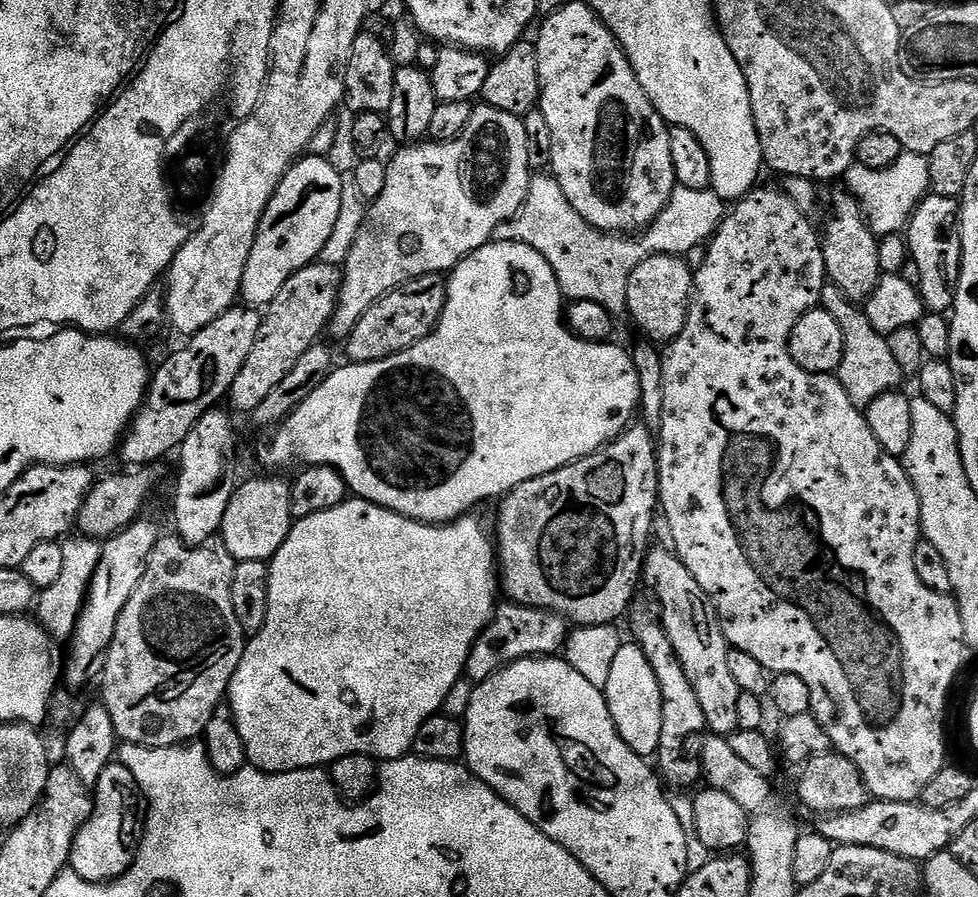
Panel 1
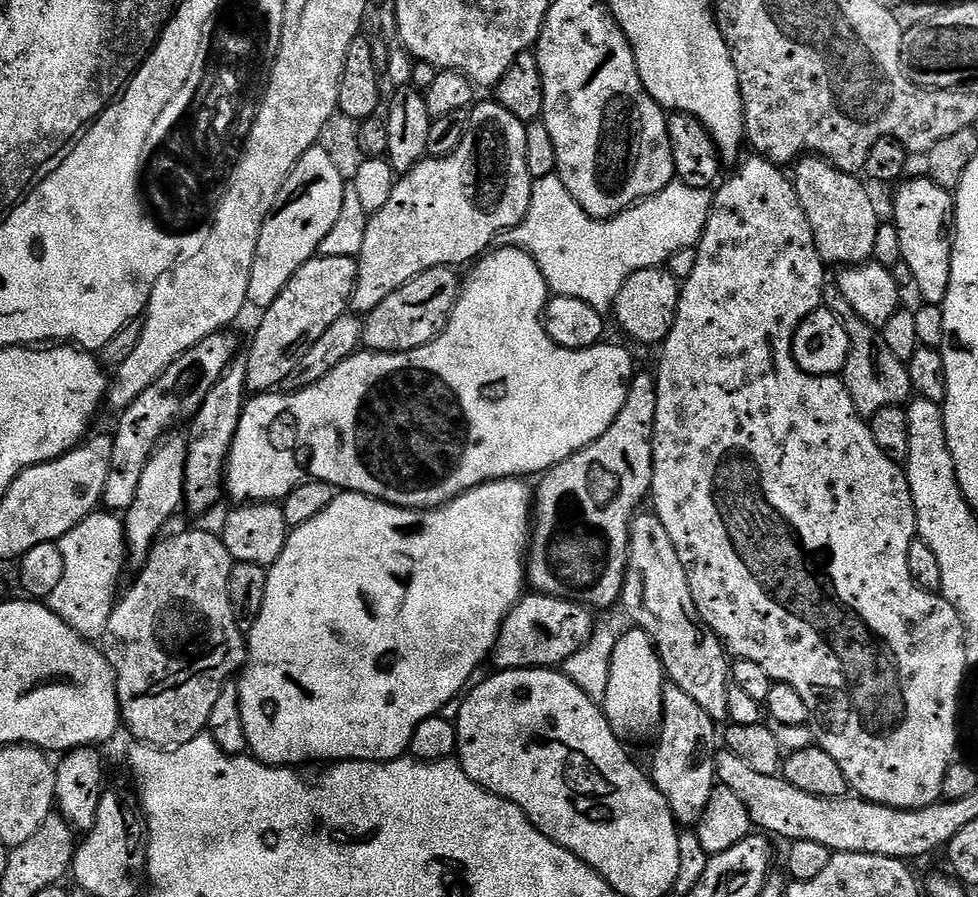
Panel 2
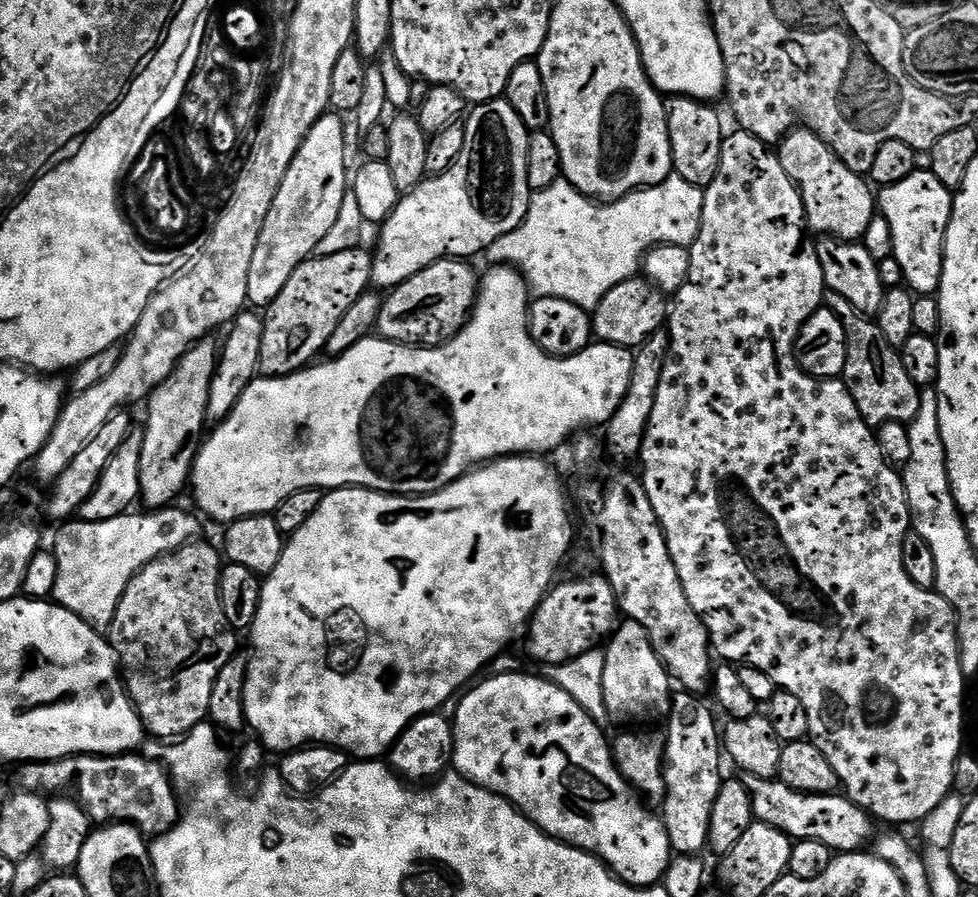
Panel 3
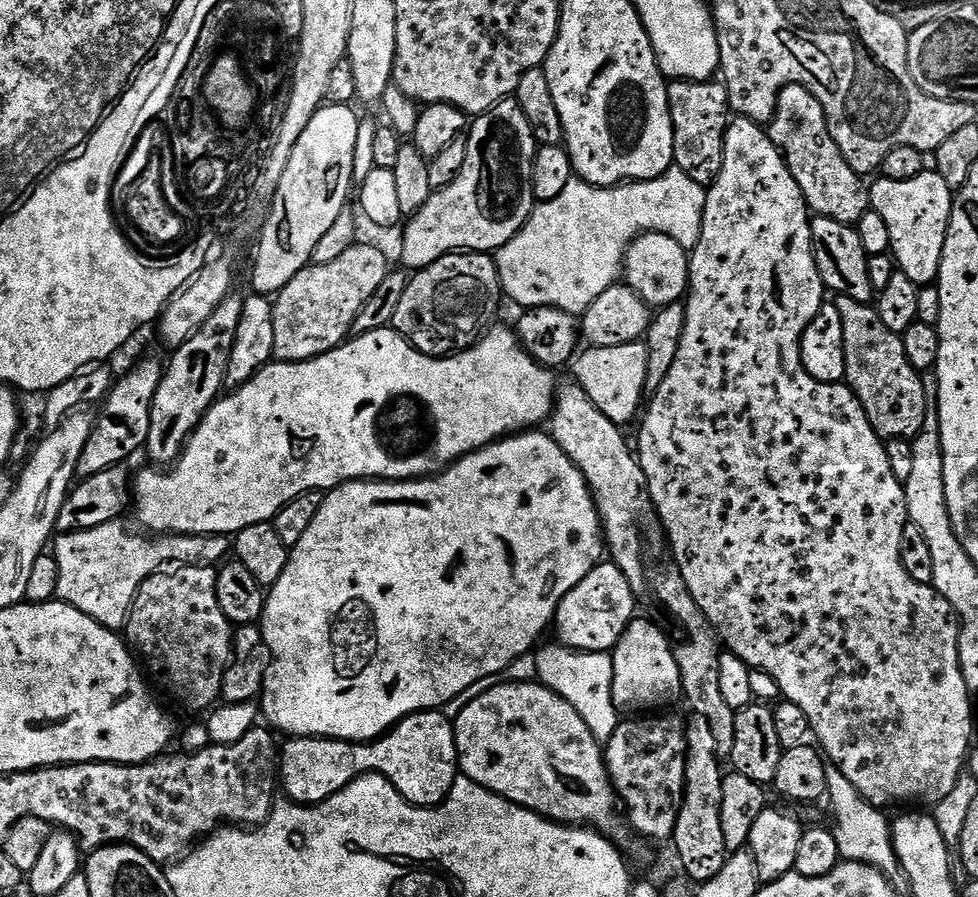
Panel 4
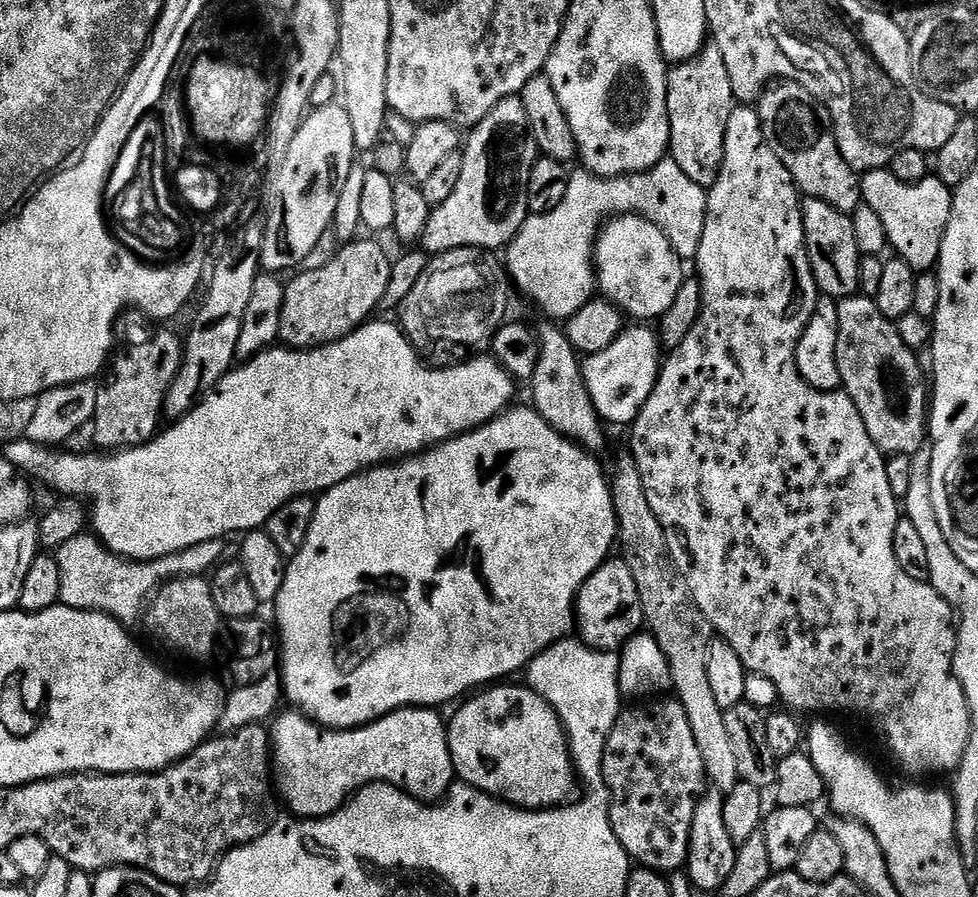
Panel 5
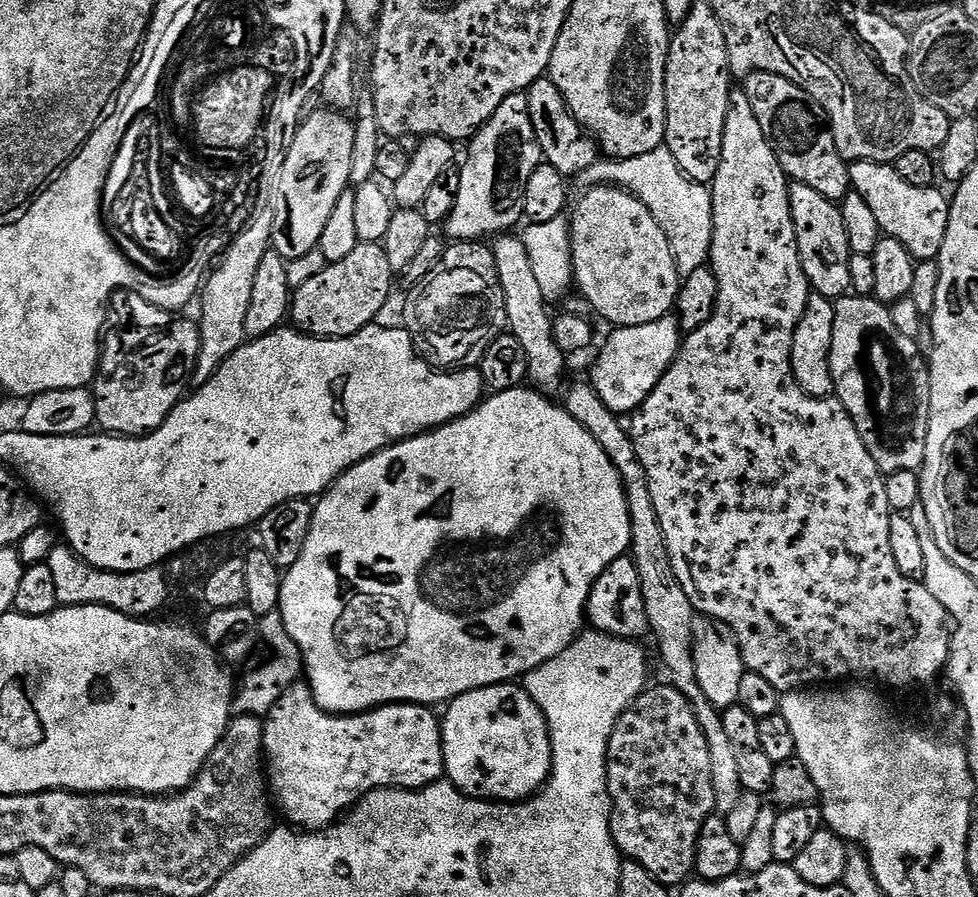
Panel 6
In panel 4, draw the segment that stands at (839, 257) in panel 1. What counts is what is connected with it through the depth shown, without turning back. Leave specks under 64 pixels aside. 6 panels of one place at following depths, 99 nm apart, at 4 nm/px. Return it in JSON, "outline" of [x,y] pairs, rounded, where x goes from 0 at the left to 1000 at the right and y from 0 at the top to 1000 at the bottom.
{"outline":[[[806,94],[793,108],[793,127],[784,139],[785,152],[802,174],[816,212],[824,221],[827,233],[835,241],[853,243],[872,252],[878,251],[881,239],[890,235],[890,210],[880,196],[861,176],[857,158],[847,144],[847,133],[840,123],[840,114],[815,94]]]}

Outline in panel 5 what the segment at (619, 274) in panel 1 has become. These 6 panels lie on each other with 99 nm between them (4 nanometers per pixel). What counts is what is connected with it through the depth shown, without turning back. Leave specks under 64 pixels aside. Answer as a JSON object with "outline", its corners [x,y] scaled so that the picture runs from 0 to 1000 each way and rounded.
{"outline":[[[680,176],[660,192],[647,196],[608,196],[600,190],[586,191],[581,197],[579,217],[566,234],[561,236],[545,236],[540,240],[536,251],[530,256],[524,271],[518,273],[517,303],[522,315],[532,320],[536,330],[544,334],[589,334],[596,337],[606,333],[610,324],[609,295],[607,282],[609,265],[619,249],[632,241],[649,239],[658,241],[669,252],[681,261],[681,265],[695,284],[696,291],[711,291],[714,274],[718,274],[718,256],[722,252],[722,234],[724,233],[724,216],[714,203],[706,203],[701,194],[697,194],[697,185],[690,183],[686,176]]]}

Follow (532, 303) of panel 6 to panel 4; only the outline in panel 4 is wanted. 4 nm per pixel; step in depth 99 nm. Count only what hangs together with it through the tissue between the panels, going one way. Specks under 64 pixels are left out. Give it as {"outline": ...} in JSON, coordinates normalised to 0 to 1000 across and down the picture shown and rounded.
{"outline":[[[592,426],[574,427],[569,434],[562,485],[571,497],[591,520],[605,547],[605,559],[613,574],[616,596],[620,603],[620,615],[625,628],[640,640],[644,653],[651,658],[658,651],[658,588],[668,583],[669,567],[663,555],[663,538],[651,505],[638,487],[639,478],[624,470],[611,453],[599,439]]]}

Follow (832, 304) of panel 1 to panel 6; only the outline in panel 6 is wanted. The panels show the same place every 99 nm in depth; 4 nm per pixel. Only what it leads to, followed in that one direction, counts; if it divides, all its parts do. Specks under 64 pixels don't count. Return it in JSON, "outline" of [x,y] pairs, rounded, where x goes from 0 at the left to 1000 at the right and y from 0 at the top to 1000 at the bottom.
{"outline":[[[868,328],[860,330],[854,336],[855,344],[853,346],[853,381],[849,386],[849,417],[853,421],[853,430],[855,431],[853,441],[861,448],[861,453],[865,453],[865,462],[869,462],[869,466],[873,470],[873,475],[877,479],[877,484],[881,484],[881,493],[885,493],[885,502],[890,502],[890,511],[894,511],[894,515],[898,520],[898,524],[902,527],[921,526],[922,524],[930,524],[931,526],[944,523],[945,512],[947,511],[947,484],[951,475],[951,417],[949,416],[950,402],[945,400],[940,394],[937,380],[926,377],[926,372],[920,371],[914,363],[914,355],[910,347],[909,340],[900,338],[899,334],[892,330],[877,330]]]}

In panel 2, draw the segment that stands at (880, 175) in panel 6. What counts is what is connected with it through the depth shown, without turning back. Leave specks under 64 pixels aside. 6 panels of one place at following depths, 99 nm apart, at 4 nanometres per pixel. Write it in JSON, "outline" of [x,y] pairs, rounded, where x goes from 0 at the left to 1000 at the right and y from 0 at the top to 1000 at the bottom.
{"outline":[[[948,198],[925,200],[916,212],[916,229],[912,236],[916,240],[914,249],[922,270],[921,291],[929,295],[935,305],[935,321],[936,324],[941,324],[940,333],[947,339],[964,340],[971,323],[973,264],[978,239],[974,215]]]}

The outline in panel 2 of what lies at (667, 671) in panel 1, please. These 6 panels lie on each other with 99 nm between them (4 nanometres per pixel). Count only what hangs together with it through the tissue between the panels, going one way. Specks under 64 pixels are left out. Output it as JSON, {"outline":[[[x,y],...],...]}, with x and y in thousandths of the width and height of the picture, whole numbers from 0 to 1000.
{"outline":[[[686,760],[680,761],[679,803],[670,829],[671,844],[665,855],[667,870],[681,890],[692,920],[710,921],[718,912],[718,903],[722,901],[722,894],[734,873],[731,846],[725,845],[734,834],[733,804],[728,803],[726,796],[722,796],[722,792],[718,792],[706,774],[701,774],[701,769]]]}

